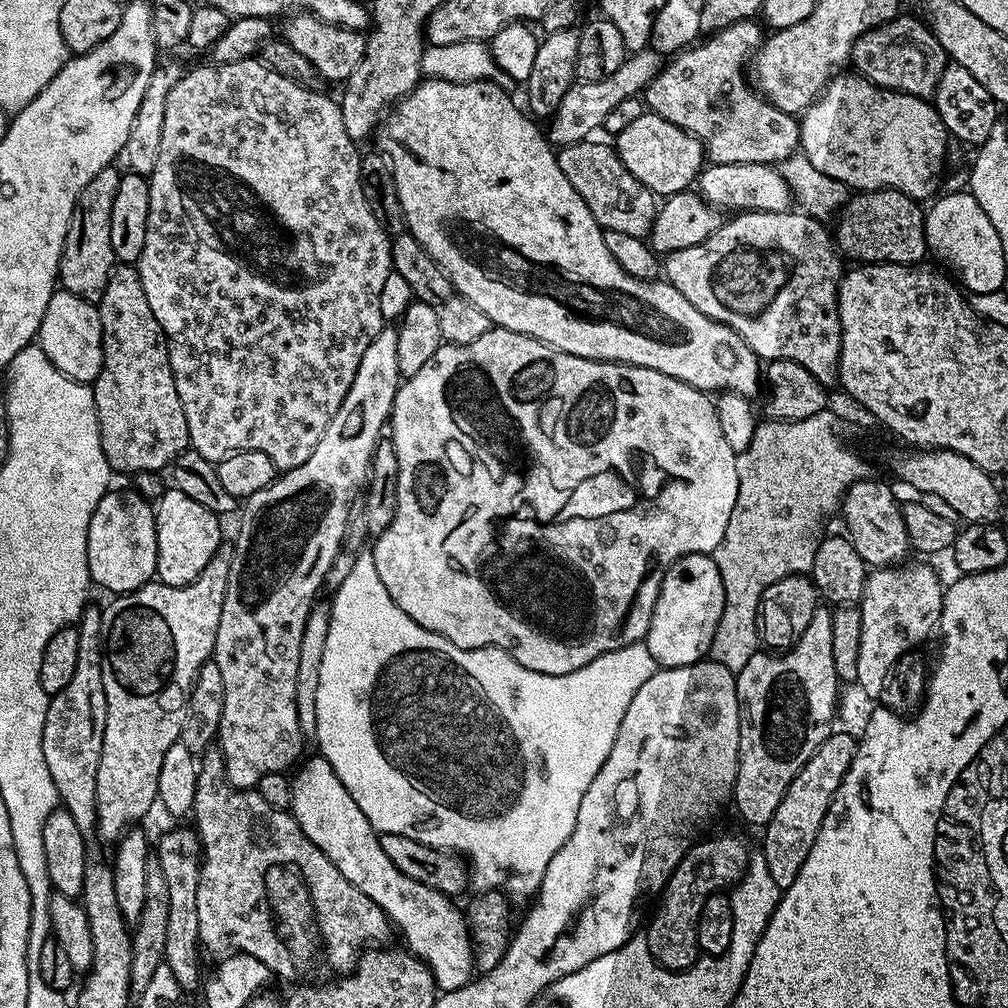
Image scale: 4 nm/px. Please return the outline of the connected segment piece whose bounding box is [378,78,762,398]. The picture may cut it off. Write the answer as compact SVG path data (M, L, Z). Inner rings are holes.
M424 78L416 85L409 96L404 97L384 117L383 124L378 129L380 136L379 151L383 152L388 163L392 165L394 182L398 190L398 202L402 206L404 223L407 231L411 232L422 246L426 246L429 254L442 266L442 270L452 280L453 289L459 295L465 296L478 310L492 319L497 328L509 328L518 334L532 336L544 344L551 344L559 352L574 354L587 360L609 360L612 364L633 364L650 370L658 370L670 378L678 378L691 388L709 394L723 394L727 391L737 392L749 398L755 397L755 392L762 388L762 361L759 356L746 346L746 342L730 326L718 322L714 318L706 318L702 310L697 310L674 286L663 279L639 280L631 276L606 250L604 241L605 231L590 214L586 202L570 186L570 178L562 174L556 161L556 152L547 135L539 128L537 121L523 107L520 108L512 101L512 96L496 84L495 79L475 80L474 82L454 82L439 78Z

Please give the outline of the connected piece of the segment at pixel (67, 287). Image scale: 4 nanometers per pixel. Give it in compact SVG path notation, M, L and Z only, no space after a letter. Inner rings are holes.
M113 166L98 170L98 174L86 182L82 194L78 194L66 234L58 280L63 291L83 300L100 301L106 290L106 282L110 282L110 274L118 264L114 246L110 246L110 210L114 207L114 194L118 194L118 182L122 175L118 168Z

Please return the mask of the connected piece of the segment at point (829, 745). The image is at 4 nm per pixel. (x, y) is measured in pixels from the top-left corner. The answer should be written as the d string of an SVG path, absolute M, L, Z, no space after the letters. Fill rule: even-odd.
M839 730L829 732L828 737L818 746L818 750L814 750L814 754L810 754L806 766L802 766L802 770L798 770L798 774L794 774L794 782L790 782L786 794L782 794L782 802L778 802L778 810L774 810L770 822L763 825L764 845L762 845L762 851L766 858L766 866L770 870L770 878L774 878L774 882L778 882L778 886L782 890L789 888L794 882L794 878L798 878L798 870L802 870L802 862L806 862L806 854L810 854L810 850L814 846L814 838L818 838L818 830L822 830L822 818L826 818L826 810L830 806L838 786L842 782L842 778L846 778L846 770L850 770L850 762L856 753L857 743L857 737L851 736L848 732L839 732Z

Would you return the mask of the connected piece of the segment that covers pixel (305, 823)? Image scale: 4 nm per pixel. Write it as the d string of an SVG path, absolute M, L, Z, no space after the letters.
M313 754L306 760L295 769L296 776L291 777L290 809L306 838L310 838L310 842L314 842L314 846L318 846L318 850L322 850L322 854L326 854L326 858L330 858L330 862L342 870L342 878L346 878L350 886L358 886L358 890L362 890L370 902L386 913L395 927L396 924L400 927L408 943L405 944L407 951L430 969L441 993L466 986L473 979L476 957L465 913L452 905L455 904L453 897L422 882L414 882L414 878L402 874L402 870L398 870L398 866L386 858L386 850L382 850L376 829L366 814L362 814L358 802L354 802L350 790L346 790L342 778L326 757Z

